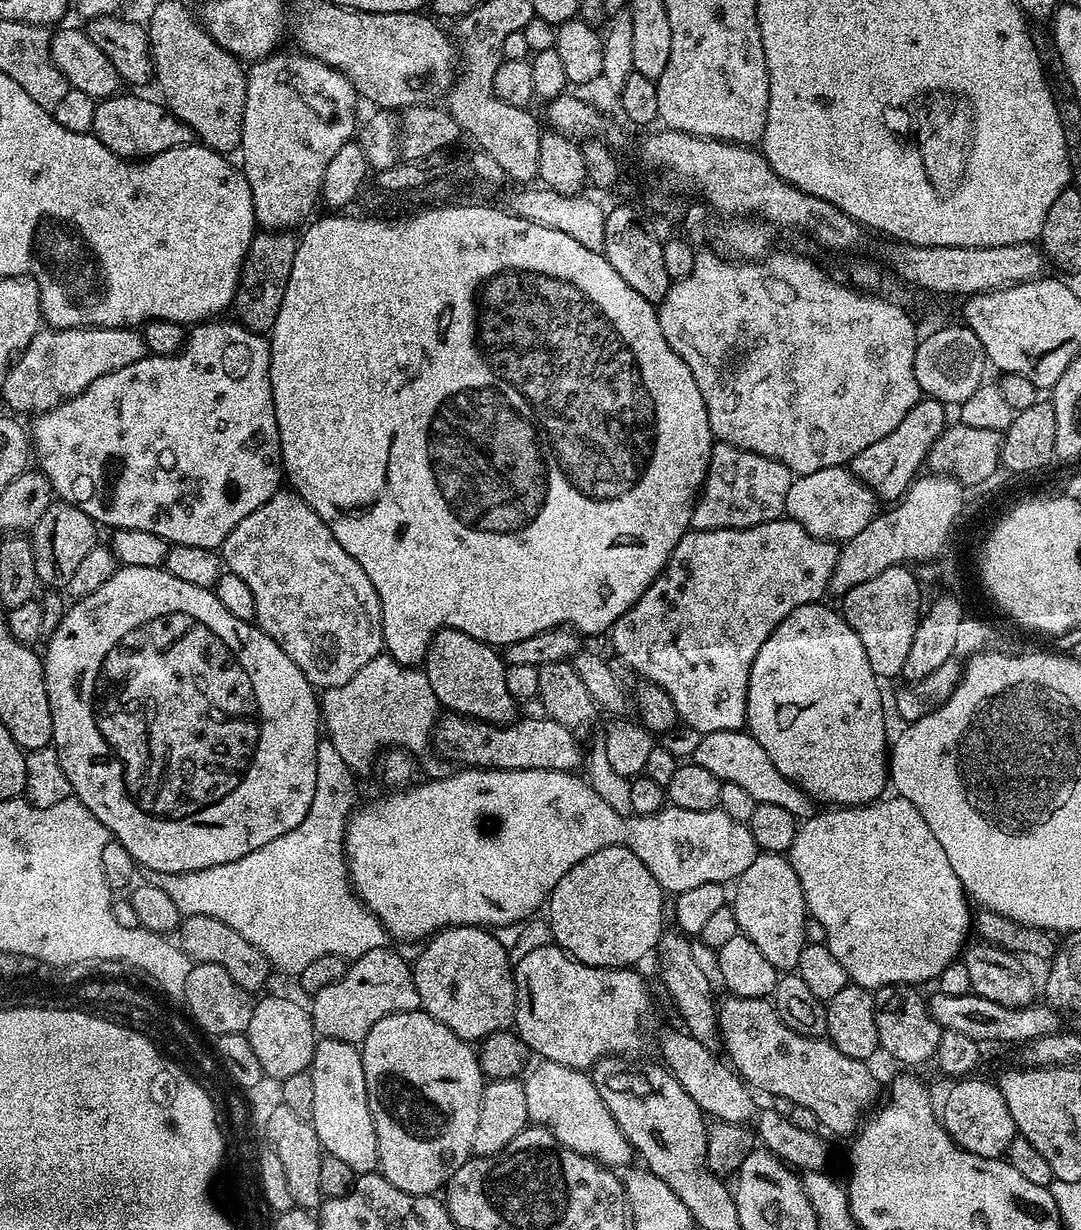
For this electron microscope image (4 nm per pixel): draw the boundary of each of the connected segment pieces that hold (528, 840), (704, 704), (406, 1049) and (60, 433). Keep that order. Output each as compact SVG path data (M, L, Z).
M465 767L445 780L428 778L425 784L413 783L407 790L389 791L389 796L370 801L365 808L357 807L344 830L344 855L348 858L352 891L379 918L393 941L424 942L445 928L483 926L500 930L496 928L534 915L536 907L547 901L554 886L575 864L606 846L622 844L638 854L646 870L654 874L668 894L703 884L727 885L757 858L758 849L747 824L738 823L719 807L703 812L666 806L653 816L619 816L598 798L587 779L578 777L554 770Z
M781 518L771 520L765 524L759 524L753 528L719 528L718 530L689 530L680 539L678 546L674 546L672 556L666 562L666 566L660 571L660 576L644 591L642 598L626 610L612 623L610 637L612 636L612 648L616 656L635 675L642 680L649 680L654 686L660 686L670 696L670 702L678 710L681 721L696 731L696 734L713 732L714 730L741 730L745 727L748 718L748 683L750 682L750 670L754 666L754 658L758 658L758 650L762 650L762 642L770 638L773 630L789 616L798 606L815 604L821 599L825 591L829 591L834 574L834 566L838 562L839 547L833 541L823 540L812 536L798 522Z
M399 1012L382 1018L359 1045L362 1070L366 1074L368 1105L374 1118L378 1142L378 1171L398 1190L415 1196L431 1196L447 1185L448 1179L472 1156L474 1129L486 1077L480 1071L478 1052L454 1030L442 1026L429 1012Z
M213 318L205 320L202 324L197 324L187 333L184 341L184 347L177 352L175 356L143 356L138 362L134 362L134 366L122 366L122 370L114 370L110 374L106 374L102 378L98 378L94 382L90 382L90 386L86 386L86 390L80 396L75 396L69 400L59 404L56 408L51 408L49 412L41 412L35 417L36 420L30 424L31 447L34 449L34 460L38 462L39 471L50 482L53 493L59 499L65 500L68 504L78 506L78 510L82 510L91 520L96 521L97 525L108 527L108 530L117 528L125 528L126 530L146 530L146 534L158 534L158 538L167 540L169 545L181 544L182 546L202 546L203 548L219 549L223 545L224 540L230 534L230 530L234 530L234 526L238 526L238 522L242 522L242 518L246 518L246 514L254 514L254 510L258 510L258 506L265 504L275 492L281 491L282 488L282 465L280 463L280 435L278 434L278 422L276 421L276 407L274 406L274 398L272 397L272 387L270 386L270 358L272 350L269 341L265 339L261 333L251 332L249 328L244 327L239 322L233 322L228 318Z

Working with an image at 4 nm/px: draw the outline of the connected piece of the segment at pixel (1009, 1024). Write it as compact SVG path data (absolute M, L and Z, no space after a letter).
M933 991L928 1000L928 1011L938 1022L938 1026L945 1032L963 1034L966 1038L974 1038L981 1045L1013 1044L1019 1046L1027 1040L1049 1036L1061 1031L1061 1017L1047 1003L1033 1002L1024 1008L1007 1008L998 1002L990 1002L990 998L982 998L975 992L966 994L942 994Z

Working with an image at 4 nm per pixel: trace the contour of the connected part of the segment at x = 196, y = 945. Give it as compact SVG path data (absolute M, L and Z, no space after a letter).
M184 916L178 929L179 936L178 946L188 955L189 960L197 964L222 966L222 970L226 970L226 974L230 974L230 978L234 978L234 982L238 982L238 986L242 986L242 990L249 994L259 993L259 988L267 982L268 975L273 975L274 969L266 954L262 954L258 946L246 942L238 930L226 926L226 922L218 922L218 918Z

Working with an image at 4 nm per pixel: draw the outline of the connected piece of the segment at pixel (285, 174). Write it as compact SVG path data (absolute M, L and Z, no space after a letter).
M280 55L266 56L247 69L248 89L238 149L238 156L244 159L242 171L250 186L256 223L264 230L296 230L296 227L299 229L313 219L312 211L320 200L326 166L330 166L334 154L349 144L358 132L358 97L354 86L342 73L312 56Z

